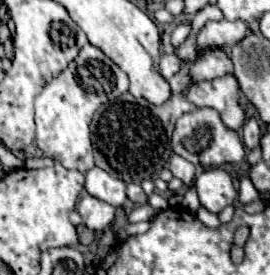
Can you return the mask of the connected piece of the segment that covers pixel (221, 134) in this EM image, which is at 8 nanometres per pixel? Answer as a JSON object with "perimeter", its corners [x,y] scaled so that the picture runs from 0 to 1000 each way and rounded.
{"perimeter":[[[730,393],[715,407],[678,415],[656,436],[641,502],[641,553],[700,582],[707,596],[744,596],[752,611],[796,611],[826,596],[885,596],[907,582],[907,531],[878,480],[841,473],[811,429],[811,415],[781,393]]]}

